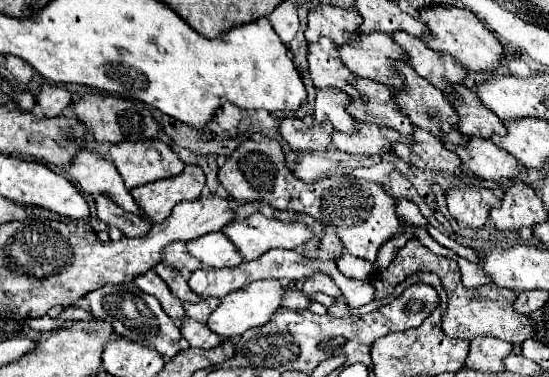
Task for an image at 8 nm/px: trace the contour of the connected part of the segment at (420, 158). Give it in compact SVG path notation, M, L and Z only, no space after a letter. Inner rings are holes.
M413 125L413 135L411 135L411 147L405 143L395 143L393 151L397 157L405 159L407 163L421 167L421 169L433 169L433 171L449 171L449 173L459 173L461 171L461 161L459 157L445 149L443 143L439 143L431 133L425 129Z

